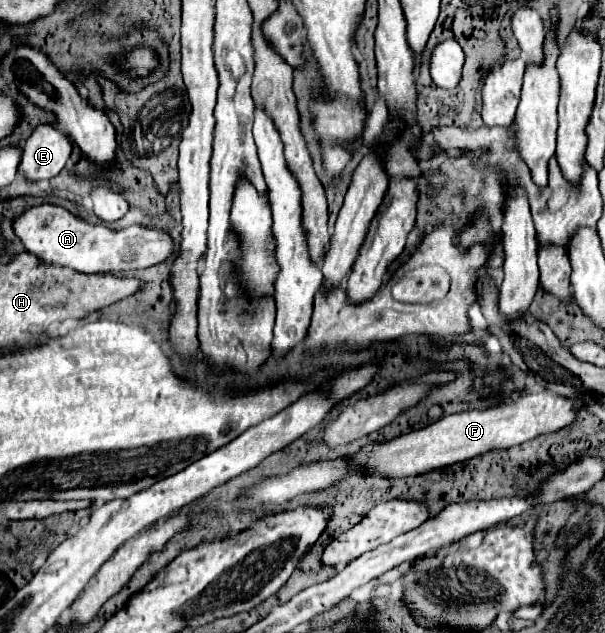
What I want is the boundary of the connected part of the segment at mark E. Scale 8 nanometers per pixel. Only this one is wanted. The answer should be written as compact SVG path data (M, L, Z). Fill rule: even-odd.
M37 125L23 145L21 169L27 179L51 179L59 175L71 157L71 141L53 125Z

